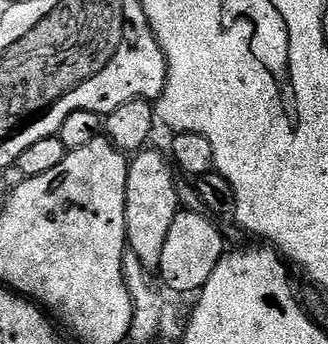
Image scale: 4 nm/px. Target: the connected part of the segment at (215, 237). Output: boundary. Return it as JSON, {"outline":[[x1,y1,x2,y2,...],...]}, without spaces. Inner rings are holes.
{"outline":[[180,211,176,219,172,219,172,227,168,231,168,239,164,242,164,251,156,270,160,281,162,276,161,284,166,289,168,287,174,293,194,295,201,291,204,283,208,283,212,271,216,271,216,263,220,263,222,254,228,249,221,231,213,223,202,211]]}

